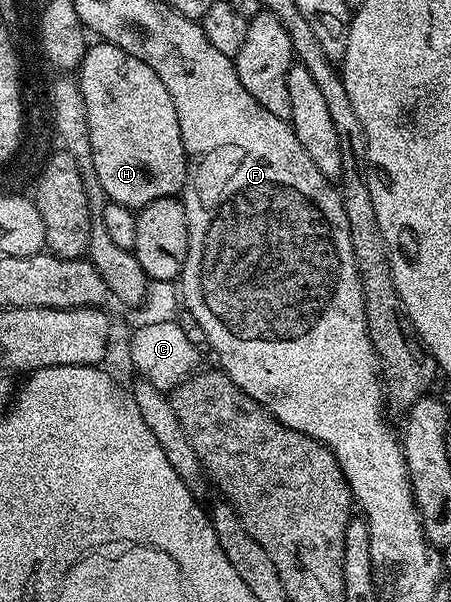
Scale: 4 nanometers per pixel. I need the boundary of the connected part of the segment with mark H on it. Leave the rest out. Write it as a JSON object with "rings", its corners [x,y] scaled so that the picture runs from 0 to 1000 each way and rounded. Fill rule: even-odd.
{"rings":[[[239,71],[213,73],[200,73],[188,83],[175,140],[193,181],[202,256],[228,317],[248,339],[297,350],[344,331],[392,327],[410,311],[415,262],[406,231],[397,224],[397,191],[388,191],[388,171],[379,171],[379,158],[370,158],[361,131],[353,131],[326,105],[299,98],[299,91],[282,91],[282,85]]]}

